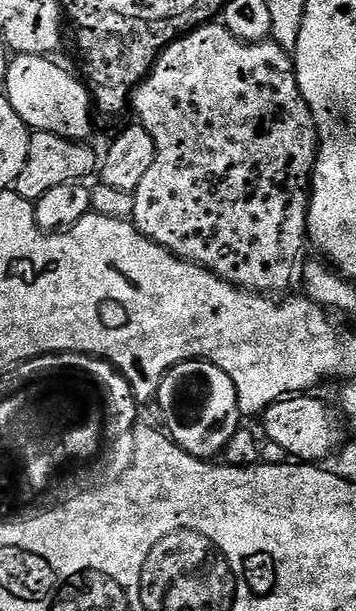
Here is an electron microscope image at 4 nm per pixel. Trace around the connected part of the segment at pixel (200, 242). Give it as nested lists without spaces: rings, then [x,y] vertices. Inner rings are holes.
[[[209,22],[173,40],[157,58],[152,71],[145,76],[144,81],[137,86],[130,97],[131,111],[136,111],[135,119],[148,131],[150,138],[154,138],[156,157],[154,166],[146,170],[142,182],[138,182],[134,193],[134,210],[131,221],[137,230],[146,238],[162,246],[167,252],[174,253],[182,260],[192,264],[200,264],[209,268],[216,276],[221,276],[226,282],[236,285],[250,292],[261,294],[287,293],[292,284],[292,275],[297,275],[298,265],[301,263],[300,251],[306,248],[308,234],[308,201],[310,199],[310,181],[312,169],[316,167],[318,151],[318,137],[316,124],[312,121],[312,112],[309,111],[304,100],[296,89],[296,74],[294,60],[289,49],[278,46],[275,40],[259,40],[257,44],[247,44],[239,40],[223,23]]]

